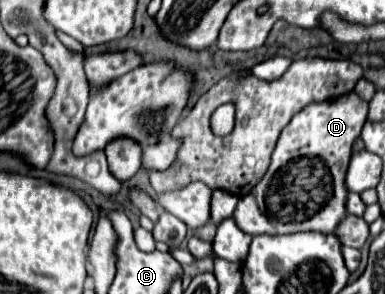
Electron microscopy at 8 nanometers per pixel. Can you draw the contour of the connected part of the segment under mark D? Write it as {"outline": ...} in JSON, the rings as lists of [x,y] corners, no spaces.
{"outline":[[[348,92],[336,100],[316,102],[300,110],[292,122],[282,130],[276,150],[272,154],[272,164],[264,178],[252,188],[250,194],[242,196],[236,210],[234,220],[238,228],[246,234],[292,234],[292,232],[334,232],[338,222],[346,216],[346,170],[352,156],[352,144],[360,136],[360,130],[366,122],[368,102],[358,98],[356,92]]]}

